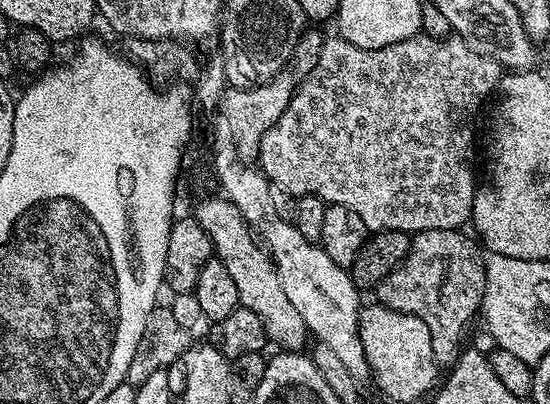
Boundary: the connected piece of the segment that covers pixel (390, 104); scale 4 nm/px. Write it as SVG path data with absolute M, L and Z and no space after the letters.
M418 34L403 42L395 42L391 46L382 48L355 46L340 38L326 39L323 54L319 54L319 63L315 65L315 70L311 70L311 74L307 74L307 78L298 86L297 93L291 98L287 110L283 110L283 114L267 130L267 134L263 134L261 145L258 146L255 153L255 159L258 160L256 163L274 189L288 192L294 198L318 196L327 206L330 204L347 206L347 210L355 210L355 214L359 214L359 218L363 218L370 233L399 230L416 234L423 230L464 229L470 223L473 214L475 191L473 119L476 118L481 103L489 95L492 97L498 91L502 75L503 68L493 60L492 55L471 46L470 41L456 34L450 34L444 38Z

